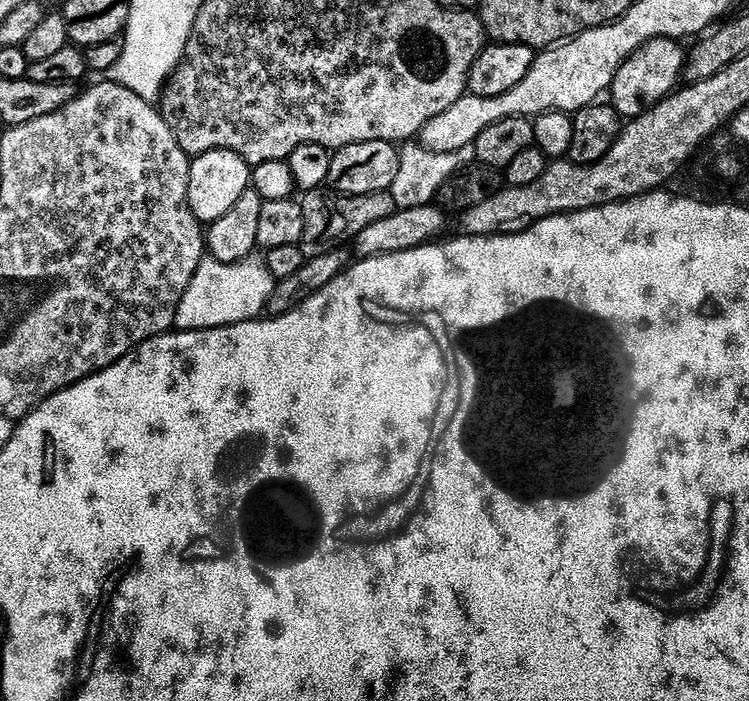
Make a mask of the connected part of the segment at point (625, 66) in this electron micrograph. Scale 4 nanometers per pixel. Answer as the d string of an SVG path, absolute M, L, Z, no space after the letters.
M659 36L634 50L634 54L630 54L626 62L622 62L618 74L614 74L614 82L610 89L612 109L620 117L625 121L638 118L681 87L682 77L686 72L686 51L684 52L682 45L680 40Z

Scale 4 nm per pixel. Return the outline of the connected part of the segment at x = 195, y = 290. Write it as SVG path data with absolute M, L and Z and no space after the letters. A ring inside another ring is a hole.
M206 258L198 266L186 294L176 303L175 327L181 332L205 332L231 324L241 324L257 319L267 309L268 299L276 281L263 259L249 258L242 262L227 264Z

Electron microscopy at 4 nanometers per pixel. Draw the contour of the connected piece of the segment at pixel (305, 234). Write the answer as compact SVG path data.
M327 187L303 193L300 205L304 215L304 225L299 246L305 258L326 254L334 246L355 241L356 236L362 234L362 230L366 230L366 226L379 222L381 218L390 218L390 214L394 214L397 210L389 191L341 196L339 192L331 191Z

